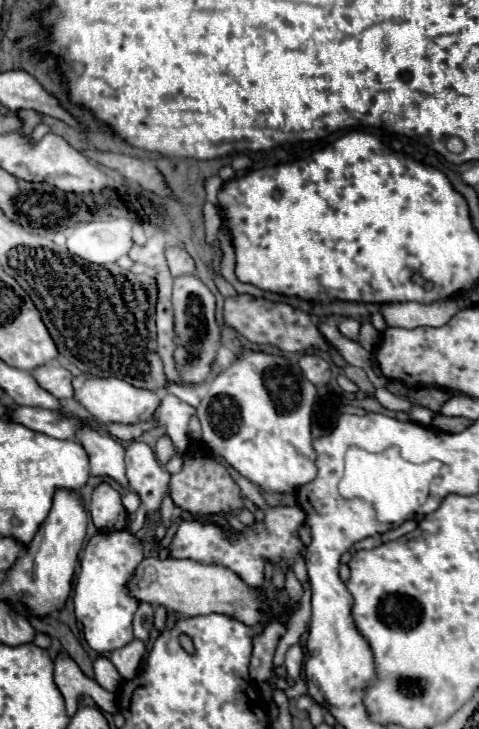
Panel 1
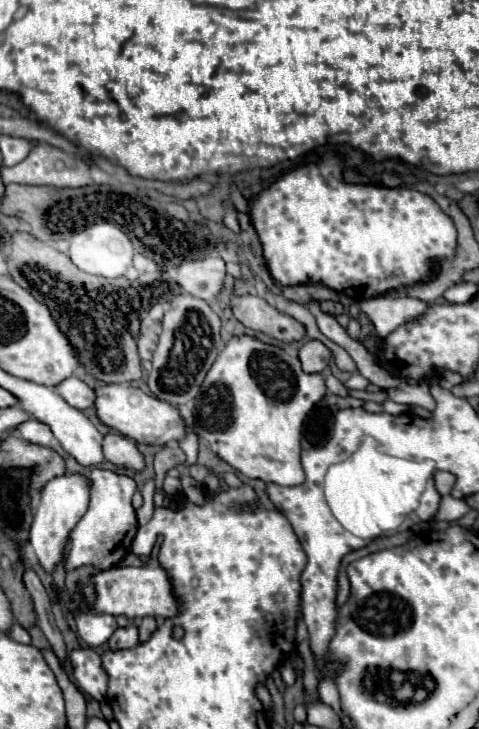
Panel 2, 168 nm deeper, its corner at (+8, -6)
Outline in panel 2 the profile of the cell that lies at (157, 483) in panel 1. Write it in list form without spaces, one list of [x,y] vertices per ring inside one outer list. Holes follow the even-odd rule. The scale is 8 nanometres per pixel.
[[[116,432],[104,434],[102,450],[104,450],[106,460],[110,460],[116,466],[124,466],[124,468],[132,468],[132,470],[144,468],[144,460],[136,448],[136,442],[126,436],[120,436]]]

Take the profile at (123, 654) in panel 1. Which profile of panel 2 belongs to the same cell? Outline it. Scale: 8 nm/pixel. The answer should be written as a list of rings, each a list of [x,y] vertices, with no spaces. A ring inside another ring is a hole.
[[[128,624],[126,628],[118,628],[110,640],[108,646],[112,650],[120,650],[120,648],[134,648],[138,644],[138,628],[134,624]]]

